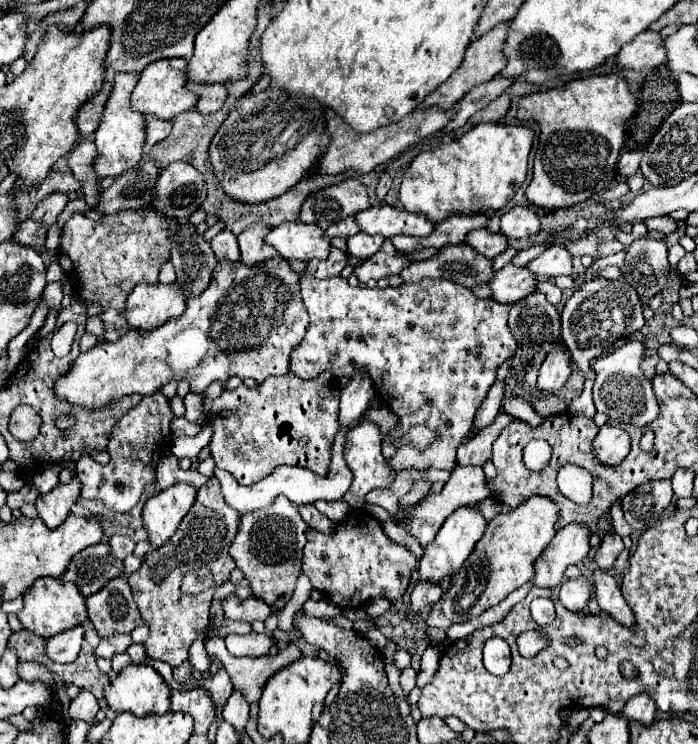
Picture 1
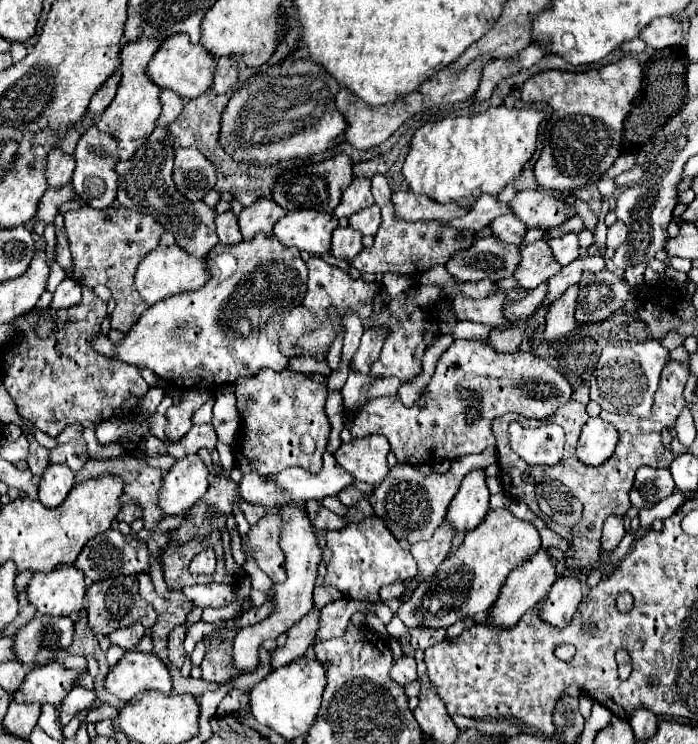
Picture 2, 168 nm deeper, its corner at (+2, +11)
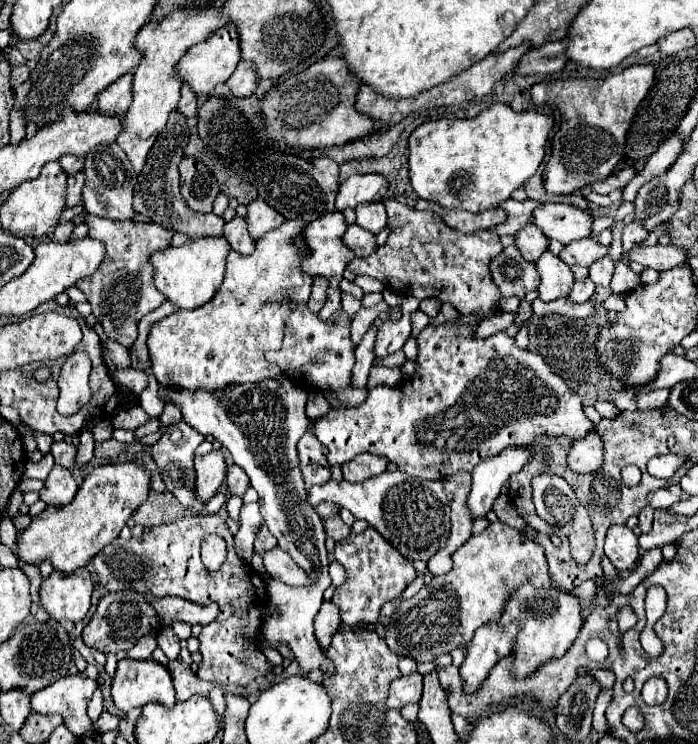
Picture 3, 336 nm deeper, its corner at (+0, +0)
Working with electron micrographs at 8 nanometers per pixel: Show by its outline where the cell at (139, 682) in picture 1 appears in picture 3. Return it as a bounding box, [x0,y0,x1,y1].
[111,659,177,711]

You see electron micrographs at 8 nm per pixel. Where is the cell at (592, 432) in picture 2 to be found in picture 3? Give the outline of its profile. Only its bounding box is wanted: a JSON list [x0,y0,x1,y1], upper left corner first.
[567,433,603,473]

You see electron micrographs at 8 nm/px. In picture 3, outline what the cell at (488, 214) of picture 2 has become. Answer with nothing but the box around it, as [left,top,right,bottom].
[493,199,541,235]

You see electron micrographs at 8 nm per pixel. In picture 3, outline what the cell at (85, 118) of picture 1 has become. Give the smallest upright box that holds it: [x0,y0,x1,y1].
[99,71,133,115]

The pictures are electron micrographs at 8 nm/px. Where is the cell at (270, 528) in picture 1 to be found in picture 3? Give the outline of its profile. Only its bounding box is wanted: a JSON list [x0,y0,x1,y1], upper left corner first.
[263,547,309,587]

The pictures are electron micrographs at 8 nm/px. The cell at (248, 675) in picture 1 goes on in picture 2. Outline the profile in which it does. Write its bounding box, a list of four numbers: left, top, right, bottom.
[271,610,319,668]

